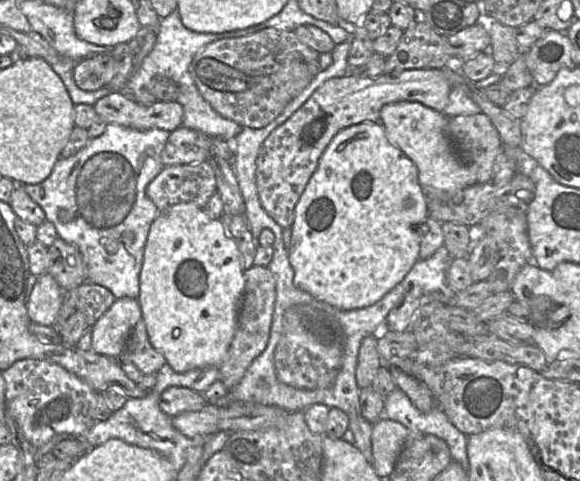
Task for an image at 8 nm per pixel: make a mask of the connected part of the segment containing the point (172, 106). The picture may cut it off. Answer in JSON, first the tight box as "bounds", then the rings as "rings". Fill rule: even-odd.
{"bounds":[93,92,184,132],"rings":[[[123,92],[110,93],[93,107],[105,122],[140,131],[162,129],[172,132],[182,126],[184,116],[183,107],[176,101],[157,101],[144,106]]]}

